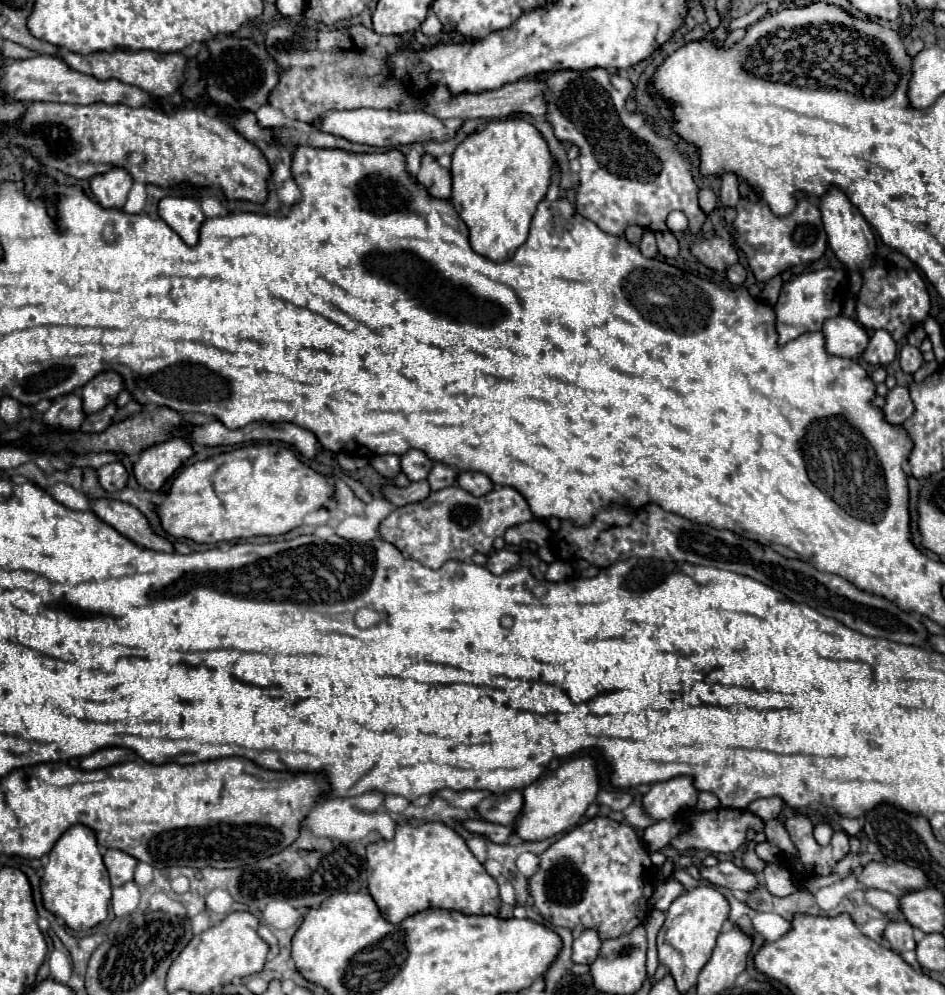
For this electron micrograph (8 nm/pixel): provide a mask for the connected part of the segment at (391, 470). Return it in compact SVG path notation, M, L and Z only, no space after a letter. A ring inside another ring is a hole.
M383 454L383 456L373 456L369 464L383 474L385 478L393 478L395 472L399 472L399 458L395 454Z

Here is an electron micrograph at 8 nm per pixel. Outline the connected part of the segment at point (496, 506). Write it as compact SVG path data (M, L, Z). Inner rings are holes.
M459 486L431 492L427 500L395 508L381 524L379 534L393 544L405 558L419 560L429 568L441 568L447 560L471 560L475 552L491 554L495 538L507 528L533 520L533 514L523 496L509 486L497 486L485 496L471 496Z

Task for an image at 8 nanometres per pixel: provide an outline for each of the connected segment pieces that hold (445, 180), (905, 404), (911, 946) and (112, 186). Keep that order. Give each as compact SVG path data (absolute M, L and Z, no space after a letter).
M423 156L421 160L421 170L417 174L417 182L427 188L429 196L437 198L437 200L449 200L451 196L451 176L447 170L443 170L437 160L433 160L431 156Z
M895 386L893 390L889 390L887 404L885 404L883 412L885 412L887 422L903 424L915 412L915 404L911 400L909 388L907 386Z
M907 920L889 922L885 928L885 938L889 940L889 944L895 952L915 950L915 946L917 946L913 940L913 926L907 924Z
M113 168L91 178L91 192L103 208L123 208L131 186L133 178L123 168Z

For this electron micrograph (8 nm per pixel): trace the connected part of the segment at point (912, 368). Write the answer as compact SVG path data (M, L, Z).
M909 344L901 348L901 352L899 352L899 362L901 362L903 372L907 372L907 374L915 374L915 372L925 364L923 354L919 352L919 348L909 346Z

